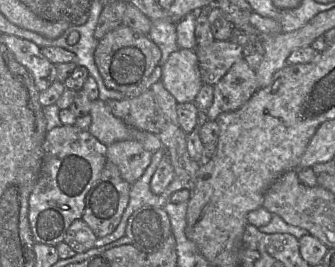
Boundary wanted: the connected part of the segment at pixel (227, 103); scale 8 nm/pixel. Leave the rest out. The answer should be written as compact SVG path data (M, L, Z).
M242 57L214 85L213 103L206 110L208 119L216 121L222 113L240 109L258 89L256 72Z

